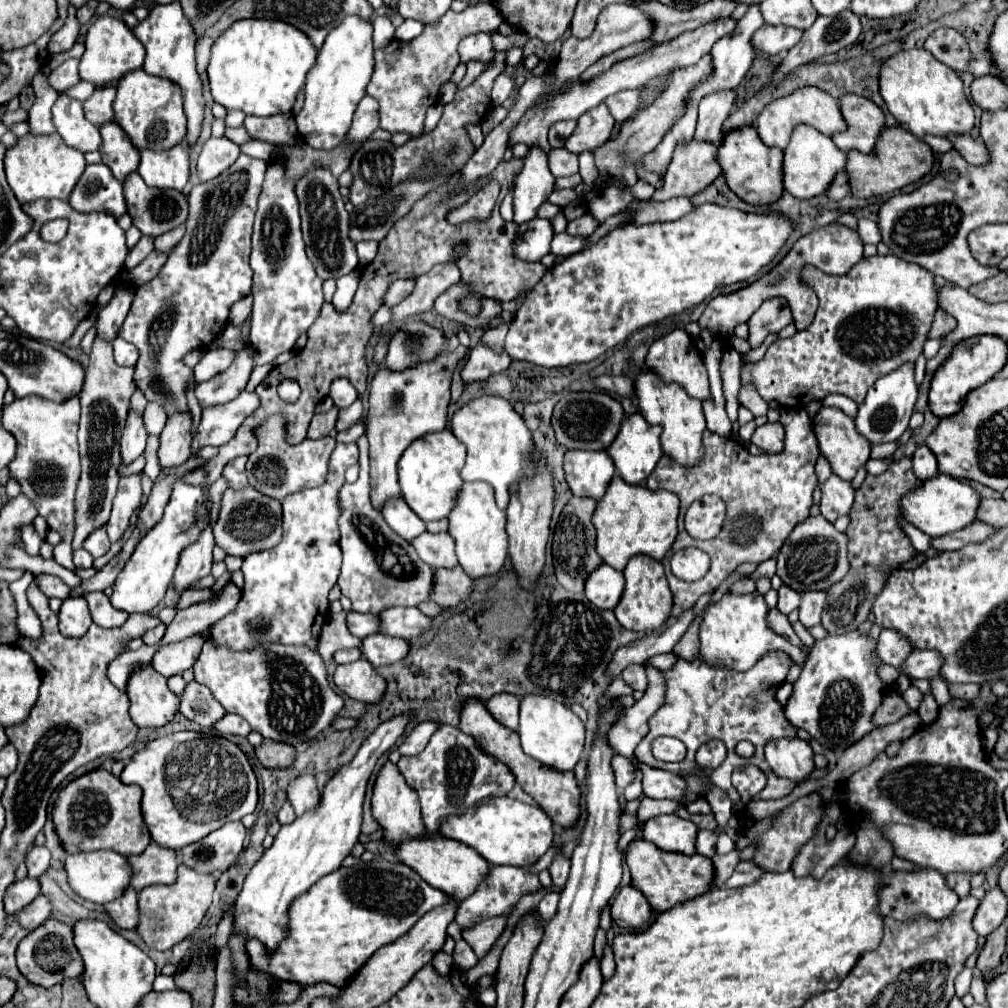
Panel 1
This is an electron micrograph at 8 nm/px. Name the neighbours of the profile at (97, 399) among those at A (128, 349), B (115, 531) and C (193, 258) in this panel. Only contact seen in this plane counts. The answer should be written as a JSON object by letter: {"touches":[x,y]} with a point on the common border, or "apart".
{"A":{"touches":[115,360]},"B":{"touches":[112,501]},"C":{"touches":[134,378]}}

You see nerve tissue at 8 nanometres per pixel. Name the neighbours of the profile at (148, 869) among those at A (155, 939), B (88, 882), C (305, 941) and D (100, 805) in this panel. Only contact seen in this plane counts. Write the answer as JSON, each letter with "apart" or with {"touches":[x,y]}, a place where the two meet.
{"A":{"touches":[163,883]},"B":{"touches":[132,870]},"C":"apart","D":{"touches":[141,852]}}

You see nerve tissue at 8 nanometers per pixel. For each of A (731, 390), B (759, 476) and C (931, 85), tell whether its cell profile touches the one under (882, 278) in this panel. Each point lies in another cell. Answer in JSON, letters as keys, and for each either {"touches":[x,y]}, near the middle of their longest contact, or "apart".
{"A":{"touches":[740,373]},"B":{"touches":[792,407]},"C":"apart"}

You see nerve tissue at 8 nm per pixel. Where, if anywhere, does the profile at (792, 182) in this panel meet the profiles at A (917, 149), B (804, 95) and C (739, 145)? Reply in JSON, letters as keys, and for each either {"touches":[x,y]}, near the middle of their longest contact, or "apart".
{"A":{"touches":[846,162]},"B":{"touches":[811,127]},"C":{"touches":[782,171]}}

